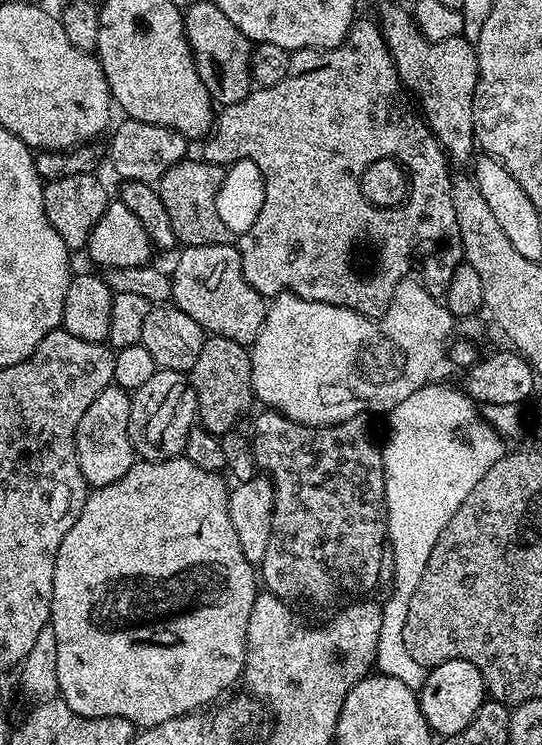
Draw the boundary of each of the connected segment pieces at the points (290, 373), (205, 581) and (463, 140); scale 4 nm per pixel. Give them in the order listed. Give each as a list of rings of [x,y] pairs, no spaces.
[[[405,278],[394,290],[392,305],[383,314],[375,318],[363,316],[349,308],[339,308],[333,304],[323,304],[313,300],[304,300],[301,296],[295,296],[292,292],[282,292],[278,296],[271,297],[270,303],[264,310],[264,321],[258,338],[250,345],[252,358],[252,394],[257,401],[264,403],[265,409],[280,412],[286,418],[290,418],[299,424],[340,424],[344,420],[352,420],[355,416],[369,414],[368,412],[384,412],[390,414],[401,404],[410,398],[420,388],[425,387],[433,379],[432,371],[439,366],[440,360],[445,359],[450,341],[453,339],[452,323],[454,317],[447,307],[437,297],[431,296],[419,279]]]
[[[182,454],[170,458],[169,460],[140,460],[139,462],[133,463],[132,468],[126,470],[126,474],[122,474],[122,478],[118,478],[118,482],[110,482],[106,486],[92,488],[91,491],[89,491],[88,496],[84,500],[84,505],[82,506],[82,514],[78,514],[78,522],[74,522],[74,526],[70,526],[70,530],[66,530],[66,538],[62,538],[62,546],[58,546],[56,565],[54,566],[52,615],[50,617],[50,623],[54,626],[55,637],[58,644],[58,692],[66,702],[66,706],[70,706],[70,710],[74,710],[74,714],[89,716],[95,720],[98,718],[106,718],[107,716],[121,716],[122,718],[126,718],[133,726],[153,728],[156,724],[173,720],[179,716],[189,715],[197,710],[203,709],[205,706],[211,705],[213,702],[219,701],[221,697],[225,695],[223,692],[226,691],[235,680],[237,683],[237,681],[241,679],[244,671],[244,655],[246,654],[246,626],[250,622],[250,610],[254,610],[254,602],[258,595],[258,572],[254,565],[245,558],[242,554],[242,550],[238,546],[238,534],[234,534],[234,522],[230,522],[230,514],[228,513],[229,491],[229,481],[225,479],[221,473],[202,470],[198,466],[194,466],[194,462],[190,462]]]
[[[400,4],[382,5],[378,23],[380,32],[388,42],[392,61],[400,75],[400,83],[414,97],[428,127],[432,129],[437,142],[443,148],[444,155],[453,165],[466,163],[471,158],[472,151],[477,151],[478,148],[474,134],[474,94],[480,71],[473,41],[464,39],[463,35],[450,38],[448,41],[428,41],[413,23],[413,13]]]

